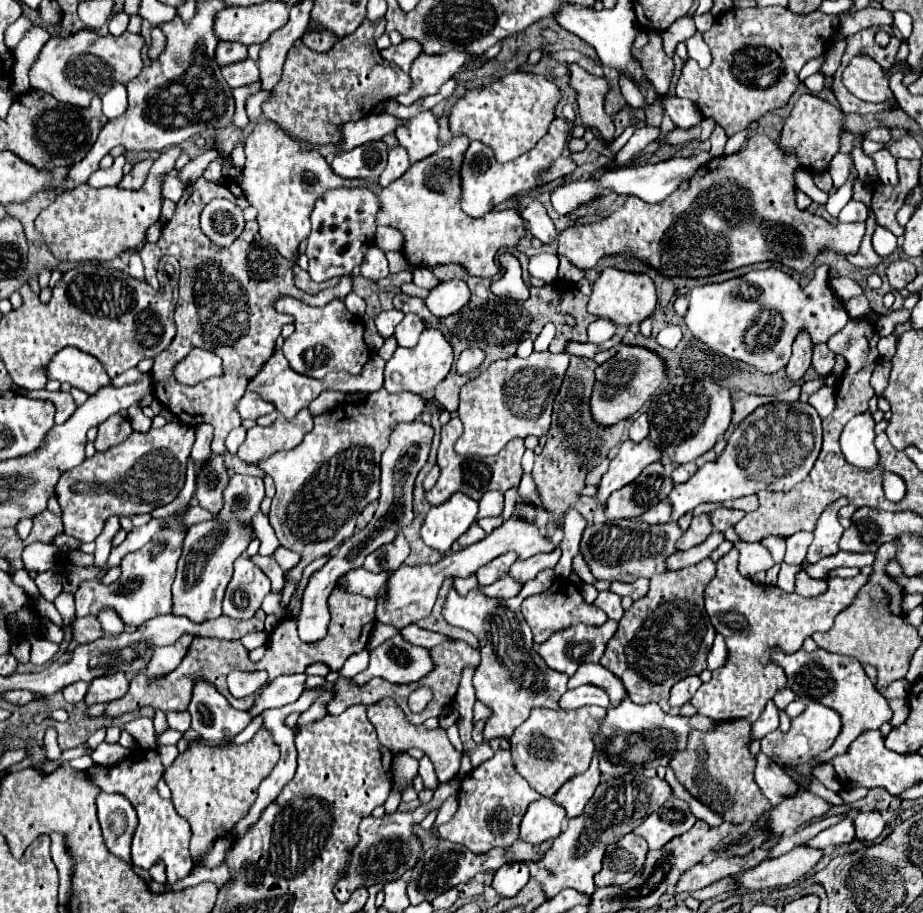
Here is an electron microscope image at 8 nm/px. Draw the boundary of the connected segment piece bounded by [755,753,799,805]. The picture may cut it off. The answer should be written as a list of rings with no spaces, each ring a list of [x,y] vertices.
[[[765,753],[757,755],[755,781],[761,787],[763,795],[771,801],[771,805],[779,805],[783,799],[795,797],[799,793],[799,785],[791,779],[791,775],[787,775],[785,769],[775,765],[775,761]]]

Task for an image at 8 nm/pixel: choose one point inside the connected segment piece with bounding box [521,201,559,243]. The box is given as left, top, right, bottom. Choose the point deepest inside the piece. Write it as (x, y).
(538, 222)

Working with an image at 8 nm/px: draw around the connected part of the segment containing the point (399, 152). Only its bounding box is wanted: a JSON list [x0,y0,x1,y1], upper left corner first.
[379,145,411,187]

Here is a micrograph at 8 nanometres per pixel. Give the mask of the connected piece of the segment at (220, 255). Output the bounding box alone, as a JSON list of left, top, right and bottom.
[141,177,351,453]

